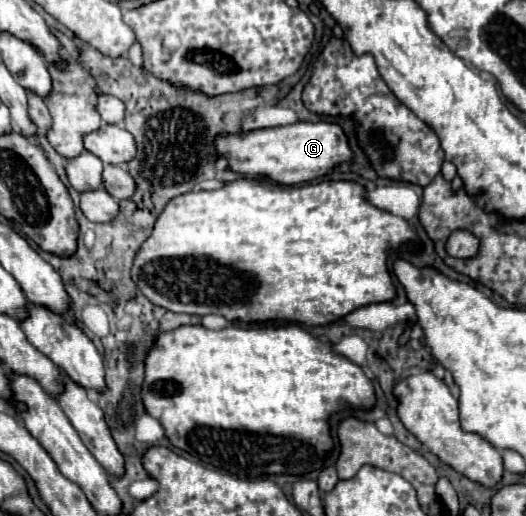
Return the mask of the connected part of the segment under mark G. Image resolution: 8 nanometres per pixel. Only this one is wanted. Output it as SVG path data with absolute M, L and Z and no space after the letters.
M300 121L286 127L254 129L246 135L220 135L220 139L216 139L216 151L220 151L220 157L230 155L228 169L250 177L266 175L282 185L296 185L318 179L326 175L332 167L352 159L352 149L342 127L338 123L326 121Z

